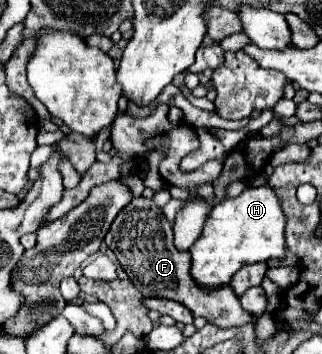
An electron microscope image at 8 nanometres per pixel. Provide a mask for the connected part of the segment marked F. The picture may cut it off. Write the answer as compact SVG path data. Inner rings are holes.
M134 197L116 215L104 241L114 251L118 263L144 297L164 297L178 301L186 305L194 317L204 317L208 323L218 327L236 327L256 321L252 313L246 313L240 307L240 301L236 299L230 285L206 289L194 281L190 275L190 253L176 249L172 225L166 221L162 209L152 199Z

